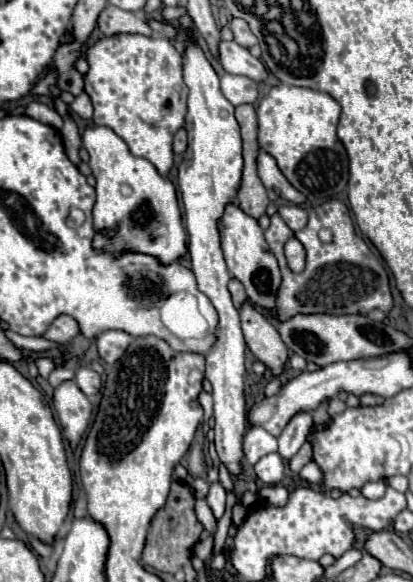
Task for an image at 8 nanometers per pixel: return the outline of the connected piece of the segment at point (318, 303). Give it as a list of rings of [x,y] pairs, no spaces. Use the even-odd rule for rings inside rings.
[[[331,199],[331,201],[321,203],[317,209],[311,209],[309,223],[301,231],[291,231],[285,225],[285,221],[279,217],[279,213],[275,213],[271,217],[271,225],[265,231],[265,235],[269,237],[269,247],[279,261],[279,269],[281,269],[281,277],[283,277],[281,287],[277,289],[277,297],[275,297],[275,315],[271,315],[265,307],[259,307],[253,303],[253,307],[265,319],[287,321],[299,313],[305,313],[305,315],[311,315],[311,313],[329,313],[329,315],[363,313],[365,315],[373,309],[381,309],[385,313],[391,309],[393,297],[391,297],[391,289],[389,289],[387,271],[383,269],[379,259],[371,253],[371,249],[367,247],[363,237],[359,237],[355,233],[349,209],[341,201]],[[321,227],[329,227],[333,231],[331,243],[319,241],[317,231]],[[291,237],[297,237],[307,251],[305,269],[301,273],[293,273],[287,267],[285,255],[283,255],[283,247]]]

